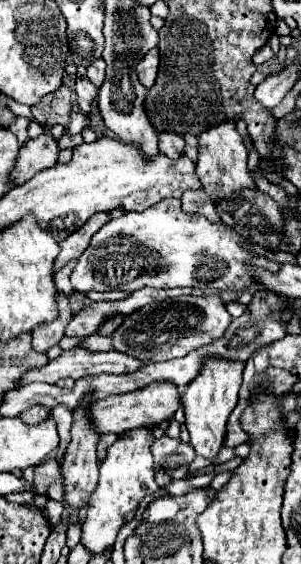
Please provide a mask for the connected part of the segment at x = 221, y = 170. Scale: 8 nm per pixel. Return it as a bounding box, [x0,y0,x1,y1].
[197,122,257,204]

